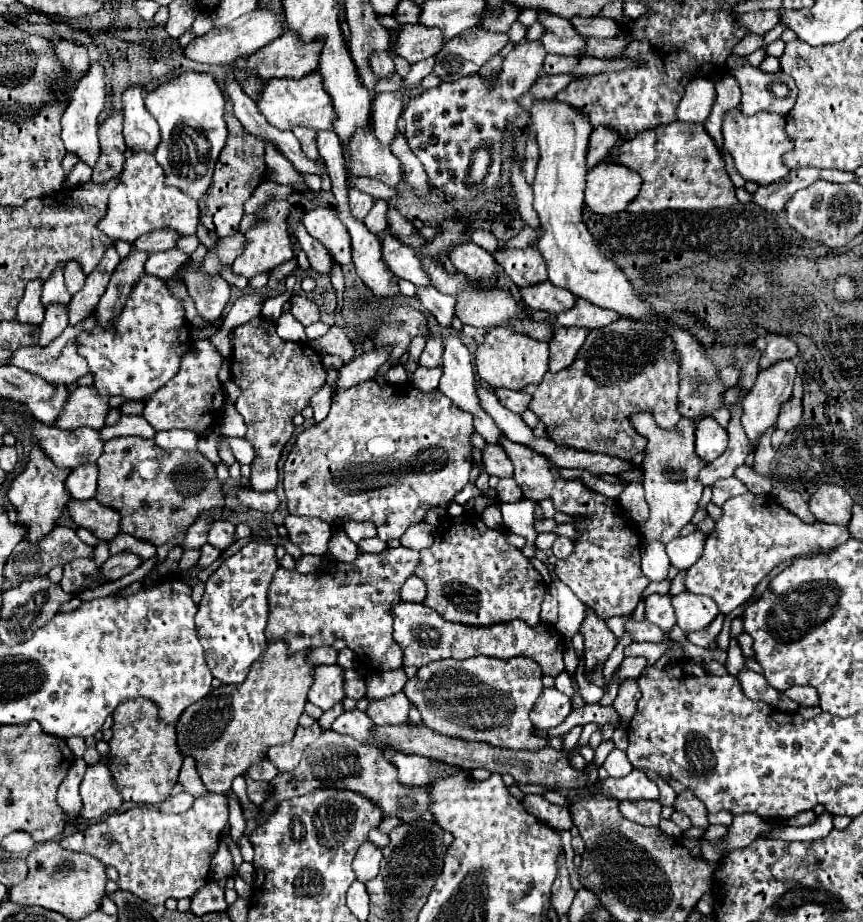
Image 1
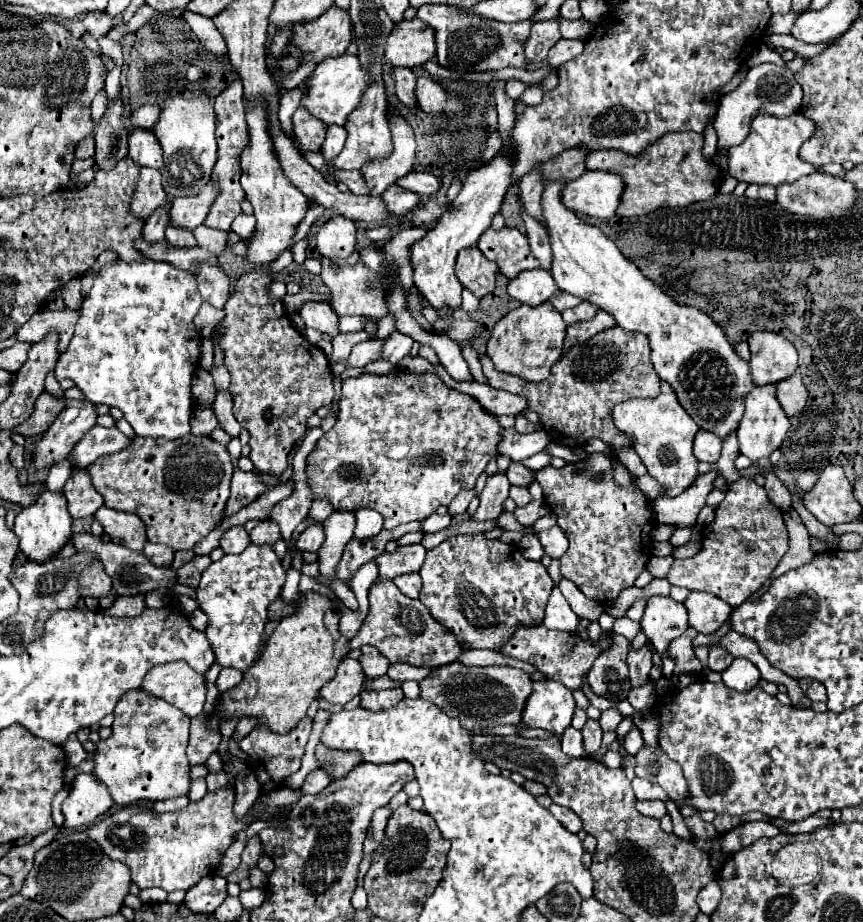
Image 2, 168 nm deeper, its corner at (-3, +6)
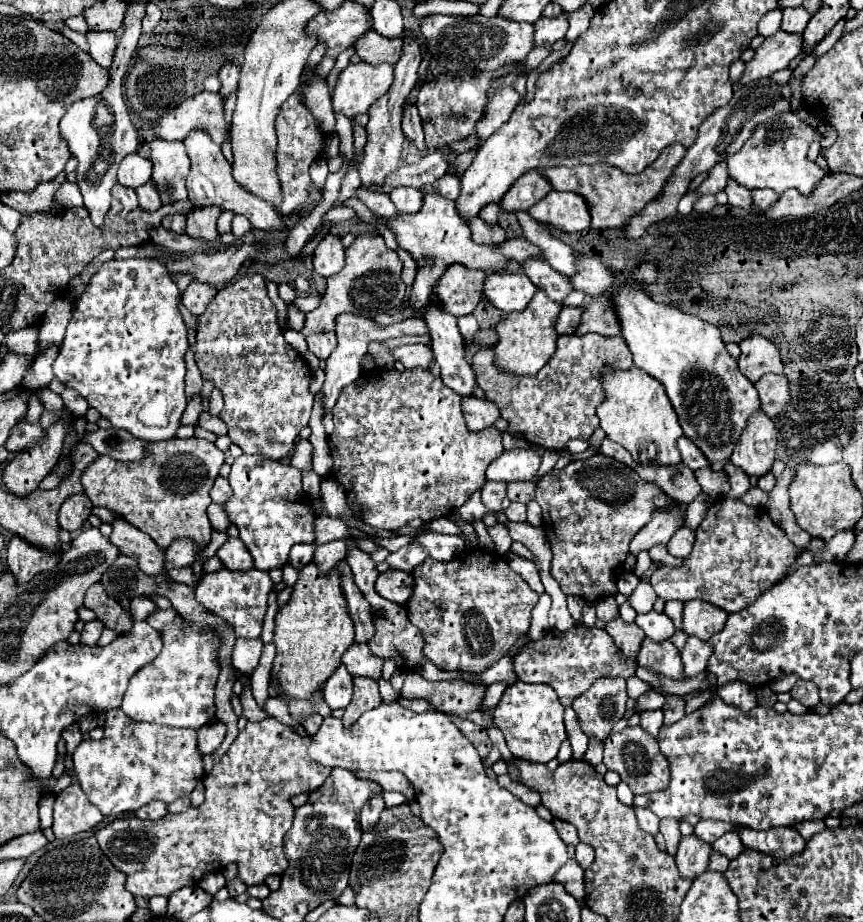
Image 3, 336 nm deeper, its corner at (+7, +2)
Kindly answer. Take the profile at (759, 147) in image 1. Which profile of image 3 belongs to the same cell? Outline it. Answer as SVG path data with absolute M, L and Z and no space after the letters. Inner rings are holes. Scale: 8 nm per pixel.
M794 112L764 122L754 130L738 154L726 158L728 174L746 188L772 188L778 194L786 192L788 188L796 188L808 196L816 182L820 182L820 178L826 174L806 158L812 140L820 140L820 132L806 126Z

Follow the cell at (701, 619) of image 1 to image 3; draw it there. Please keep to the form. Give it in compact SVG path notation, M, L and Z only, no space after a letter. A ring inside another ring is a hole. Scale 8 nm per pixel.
M684 602L682 632L700 640L710 640L724 628L726 618L728 614L724 610L718 610L718 606L712 606L710 602Z

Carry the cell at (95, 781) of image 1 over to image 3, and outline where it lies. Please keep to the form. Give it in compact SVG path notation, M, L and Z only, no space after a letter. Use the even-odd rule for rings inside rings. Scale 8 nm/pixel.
M70 784L56 796L52 830L56 838L68 838L94 828L102 818L102 812L88 802L82 788Z

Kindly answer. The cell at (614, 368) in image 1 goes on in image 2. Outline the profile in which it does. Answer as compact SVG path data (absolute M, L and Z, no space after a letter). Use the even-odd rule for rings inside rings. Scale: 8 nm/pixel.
M620 326L608 332L604 330L604 334L596 334L584 344L572 346L542 382L528 382L498 372L486 354L480 356L480 364L492 388L524 396L528 400L526 408L540 416L542 428L548 432L550 440L568 448L584 446L590 438L600 438L616 448L628 446L628 438L624 438L612 422L612 406L630 398L654 398L660 392L660 378L650 364L648 338L644 338L644 334L626 332Z

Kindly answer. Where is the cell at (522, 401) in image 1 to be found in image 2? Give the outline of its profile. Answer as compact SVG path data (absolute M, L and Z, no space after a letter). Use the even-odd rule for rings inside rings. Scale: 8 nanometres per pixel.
M438 366L434 370L442 382L452 388L452 390L458 390L462 394L468 394L472 396L478 404L482 404L482 408L488 412L488 414L494 414L494 416L502 416L502 414L520 414L522 410L526 410L526 398L520 398L516 394L508 394L508 392L502 392L502 390L492 390L488 384L476 384L476 382L458 382L454 378L450 378L450 374Z

